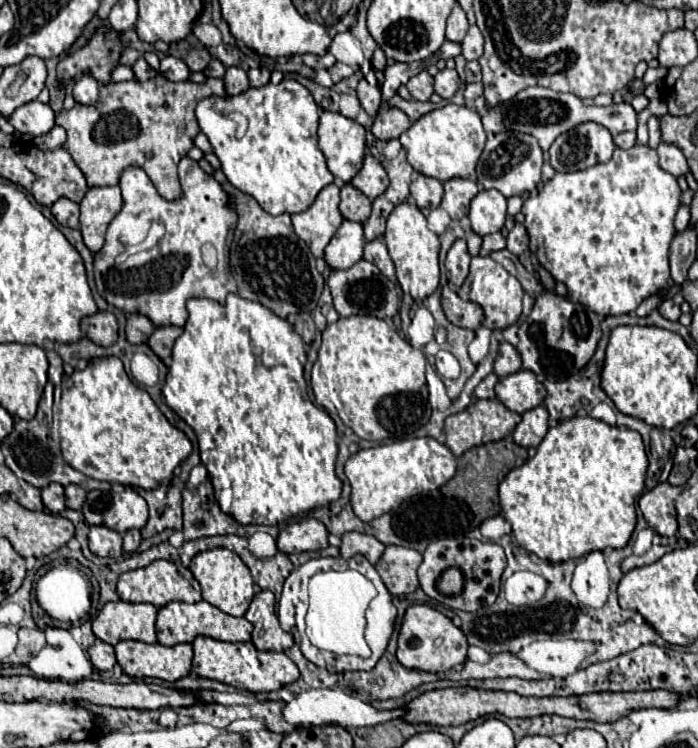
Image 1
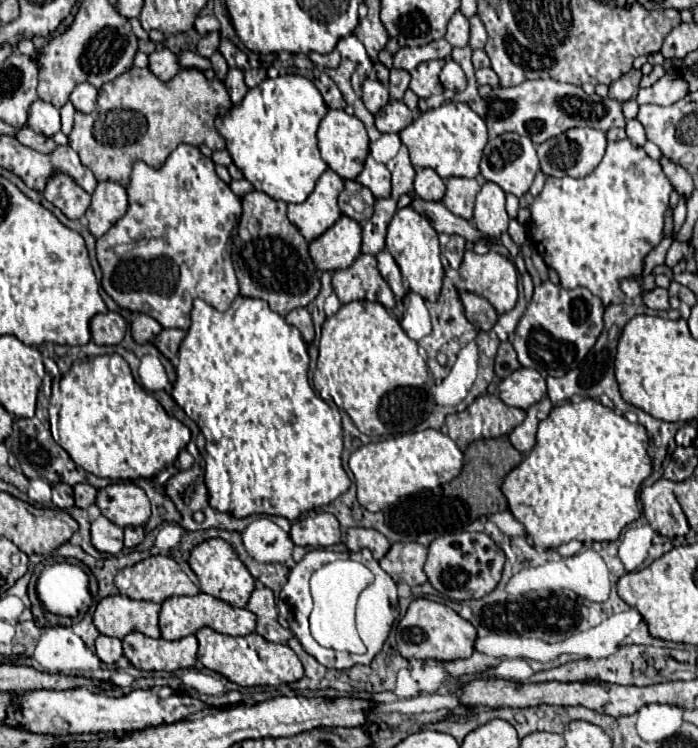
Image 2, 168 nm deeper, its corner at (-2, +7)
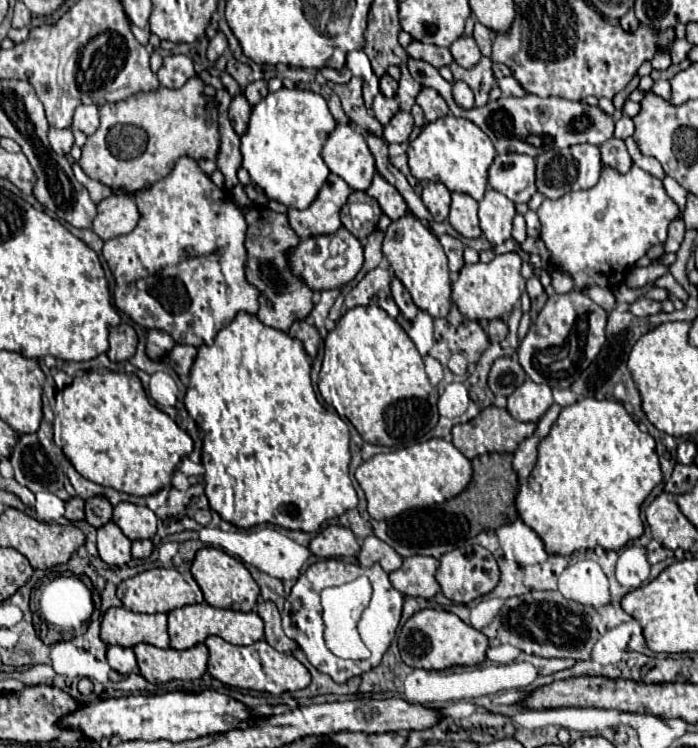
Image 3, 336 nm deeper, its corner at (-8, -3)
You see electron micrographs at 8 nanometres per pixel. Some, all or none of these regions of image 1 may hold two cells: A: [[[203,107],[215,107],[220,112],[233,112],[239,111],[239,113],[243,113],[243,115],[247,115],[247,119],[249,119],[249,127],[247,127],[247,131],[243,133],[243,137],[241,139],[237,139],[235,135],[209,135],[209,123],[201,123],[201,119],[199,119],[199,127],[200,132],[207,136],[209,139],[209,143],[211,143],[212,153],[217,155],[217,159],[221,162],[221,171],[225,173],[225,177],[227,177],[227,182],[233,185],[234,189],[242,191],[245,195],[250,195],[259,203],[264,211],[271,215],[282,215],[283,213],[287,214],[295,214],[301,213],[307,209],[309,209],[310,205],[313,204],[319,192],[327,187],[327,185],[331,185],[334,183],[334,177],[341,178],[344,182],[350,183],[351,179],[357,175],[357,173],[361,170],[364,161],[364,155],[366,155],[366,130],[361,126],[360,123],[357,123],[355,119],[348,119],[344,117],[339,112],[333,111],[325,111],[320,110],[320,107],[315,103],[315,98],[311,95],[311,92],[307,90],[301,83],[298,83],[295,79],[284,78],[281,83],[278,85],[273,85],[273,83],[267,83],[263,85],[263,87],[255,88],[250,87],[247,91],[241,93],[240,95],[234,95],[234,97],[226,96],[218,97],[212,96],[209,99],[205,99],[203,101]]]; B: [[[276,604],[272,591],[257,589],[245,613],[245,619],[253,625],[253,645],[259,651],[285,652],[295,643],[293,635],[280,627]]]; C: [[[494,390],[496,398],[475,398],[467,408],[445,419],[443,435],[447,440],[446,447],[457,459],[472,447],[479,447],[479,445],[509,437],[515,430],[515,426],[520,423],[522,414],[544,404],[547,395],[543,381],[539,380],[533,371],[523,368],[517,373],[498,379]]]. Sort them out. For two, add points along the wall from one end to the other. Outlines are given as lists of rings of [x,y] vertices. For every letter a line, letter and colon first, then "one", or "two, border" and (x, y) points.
A: two, border (321, 111), (317, 122), (317, 143), (328, 170), (334, 176)
B: one
C: two, border (496, 398), (508, 408), (521, 414)

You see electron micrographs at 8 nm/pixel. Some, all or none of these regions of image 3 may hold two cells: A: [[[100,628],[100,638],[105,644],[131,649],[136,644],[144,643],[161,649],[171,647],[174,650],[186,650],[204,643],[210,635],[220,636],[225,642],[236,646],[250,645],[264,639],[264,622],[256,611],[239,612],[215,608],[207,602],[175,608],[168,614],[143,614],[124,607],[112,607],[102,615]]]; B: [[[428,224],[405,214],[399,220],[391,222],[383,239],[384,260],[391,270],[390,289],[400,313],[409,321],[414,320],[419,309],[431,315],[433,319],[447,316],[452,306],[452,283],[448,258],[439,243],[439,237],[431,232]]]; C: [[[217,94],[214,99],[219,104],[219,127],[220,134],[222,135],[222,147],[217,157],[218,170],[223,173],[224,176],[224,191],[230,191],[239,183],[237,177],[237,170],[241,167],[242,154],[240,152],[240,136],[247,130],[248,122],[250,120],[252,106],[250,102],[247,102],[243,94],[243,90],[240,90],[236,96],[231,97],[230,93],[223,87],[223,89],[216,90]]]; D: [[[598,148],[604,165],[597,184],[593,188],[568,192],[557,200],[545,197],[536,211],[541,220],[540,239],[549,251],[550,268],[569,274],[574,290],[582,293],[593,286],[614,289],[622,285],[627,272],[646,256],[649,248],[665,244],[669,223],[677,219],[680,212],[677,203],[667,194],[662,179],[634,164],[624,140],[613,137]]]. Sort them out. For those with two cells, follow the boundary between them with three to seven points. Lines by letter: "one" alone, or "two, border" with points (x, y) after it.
A: two, border (168, 614), (167, 635), (170, 646)
B: two, border (392, 274), (411, 294), (412, 301), (420, 308)
C: two, border (232, 97), (227, 108), (227, 116), (232, 128), (239, 136)
D: two, border (633, 162), (625, 172), (610, 165), (604, 165)

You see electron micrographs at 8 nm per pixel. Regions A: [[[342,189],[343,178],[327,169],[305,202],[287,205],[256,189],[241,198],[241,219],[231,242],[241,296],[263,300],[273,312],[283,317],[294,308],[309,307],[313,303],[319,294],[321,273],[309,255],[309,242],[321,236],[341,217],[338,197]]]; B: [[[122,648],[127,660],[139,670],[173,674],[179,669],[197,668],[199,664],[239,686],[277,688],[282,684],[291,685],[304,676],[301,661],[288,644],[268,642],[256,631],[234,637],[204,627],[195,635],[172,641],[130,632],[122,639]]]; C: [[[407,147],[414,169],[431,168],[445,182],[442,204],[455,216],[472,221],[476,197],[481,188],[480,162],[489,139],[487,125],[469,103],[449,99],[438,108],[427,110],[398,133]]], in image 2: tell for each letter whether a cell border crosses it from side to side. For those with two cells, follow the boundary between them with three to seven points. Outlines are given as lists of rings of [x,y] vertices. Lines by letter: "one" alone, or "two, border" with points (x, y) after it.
A: two, border (288, 205), (287, 218), (308, 242)
B: two, border (195, 635), (197, 649), (198, 663)
C: two, border (478, 178), (452, 176), (444, 181)

